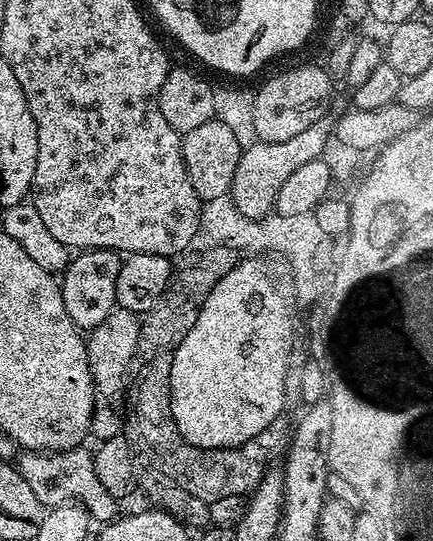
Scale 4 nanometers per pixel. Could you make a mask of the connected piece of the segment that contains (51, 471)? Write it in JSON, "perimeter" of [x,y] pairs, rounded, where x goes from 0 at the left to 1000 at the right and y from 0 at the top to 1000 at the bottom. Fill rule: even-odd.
{"perimeter":[[[185,824],[162,828],[157,835],[125,839],[53,832],[42,837],[39,863],[48,884],[67,891],[76,913],[85,913],[85,921],[104,935],[171,928],[189,932],[210,948],[212,963],[254,965],[268,959],[270,926],[252,913],[252,906],[242,906],[242,898],[233,898],[233,884],[224,884],[219,847],[208,826],[201,830],[201,824]]]}

